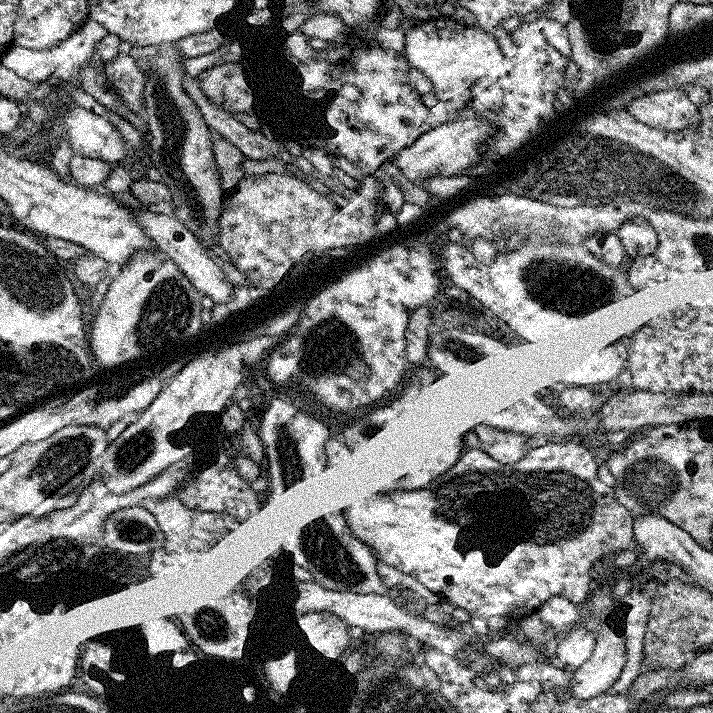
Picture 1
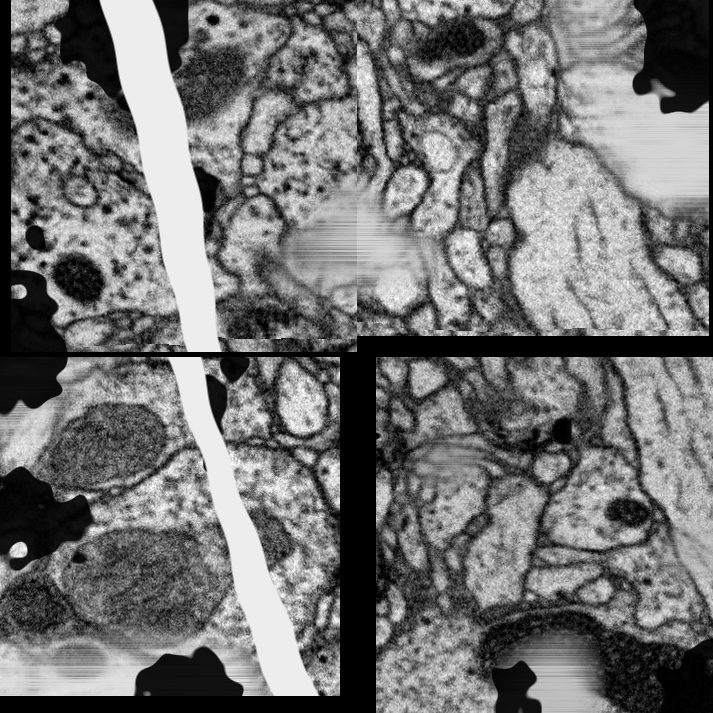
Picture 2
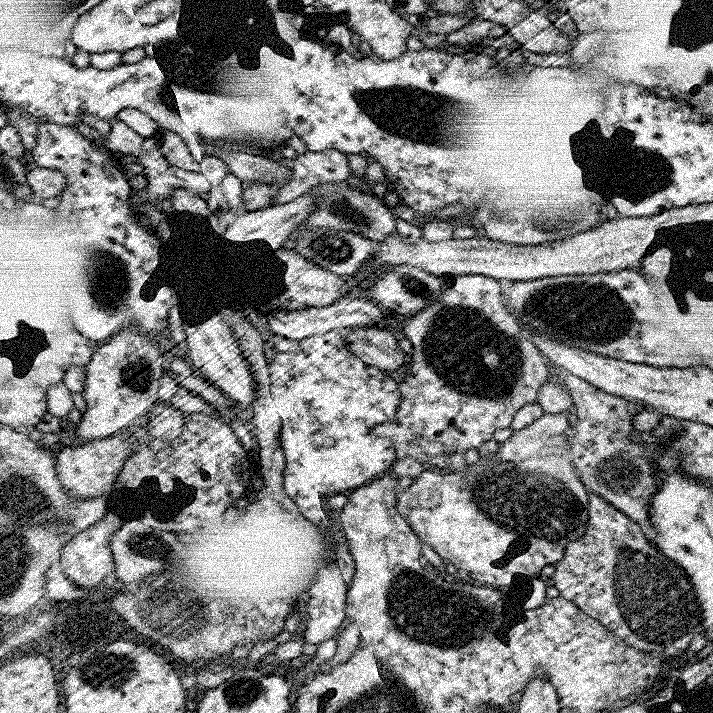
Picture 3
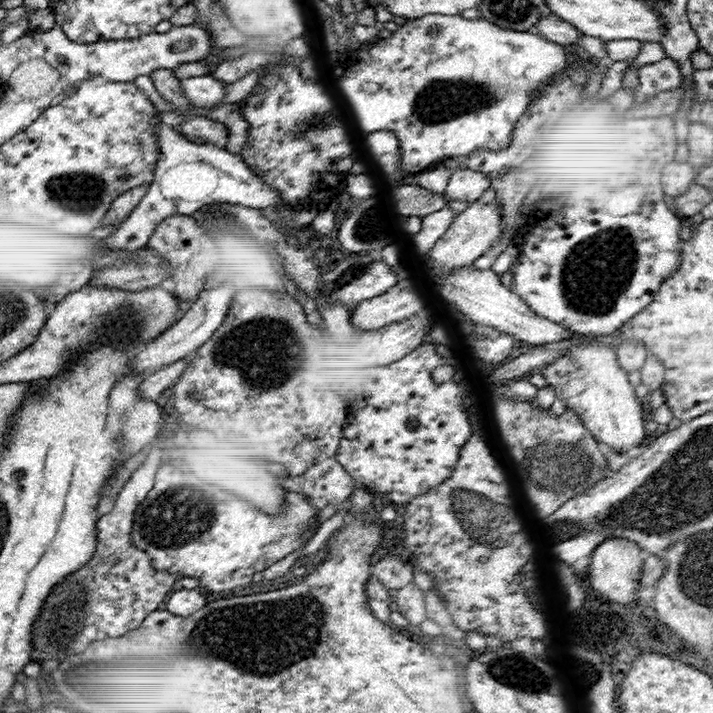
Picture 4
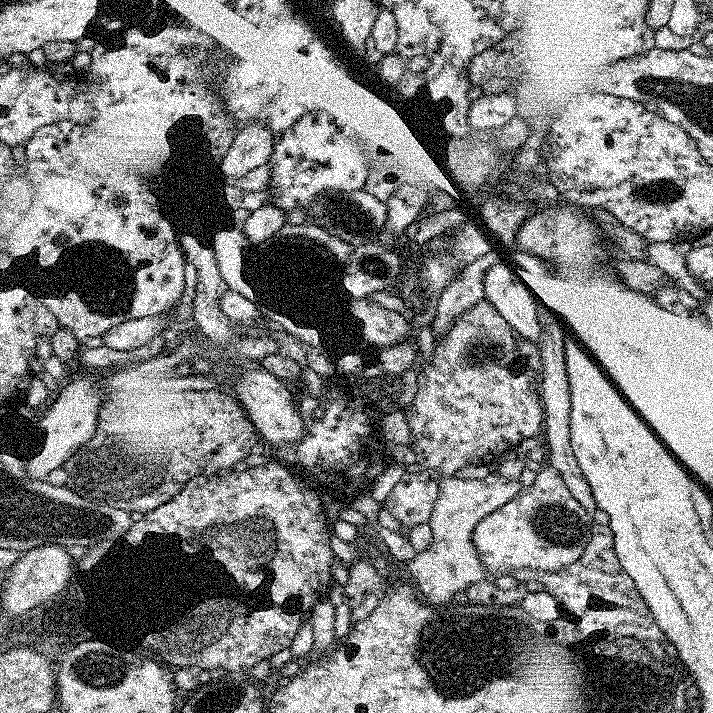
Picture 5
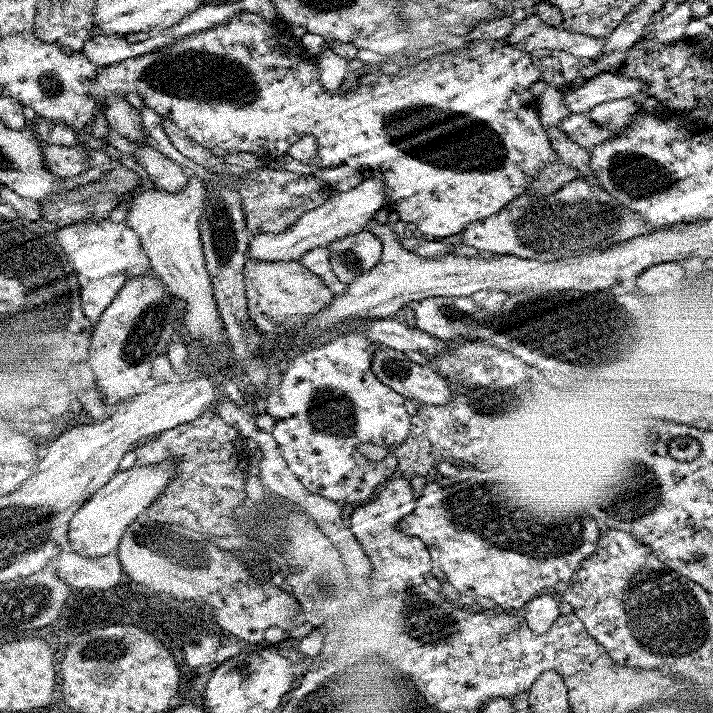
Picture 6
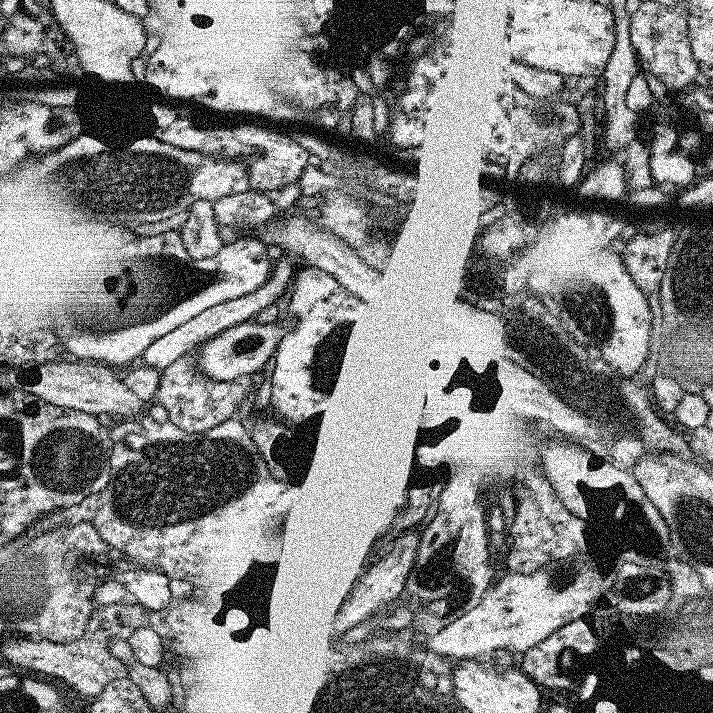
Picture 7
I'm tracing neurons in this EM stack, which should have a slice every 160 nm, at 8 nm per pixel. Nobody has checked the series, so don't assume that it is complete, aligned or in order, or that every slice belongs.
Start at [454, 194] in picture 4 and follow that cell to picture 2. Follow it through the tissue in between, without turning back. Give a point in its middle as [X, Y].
[272, 109]

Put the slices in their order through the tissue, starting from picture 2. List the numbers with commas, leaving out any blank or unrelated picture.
2, 5, 4, 3, 6, 7, 1

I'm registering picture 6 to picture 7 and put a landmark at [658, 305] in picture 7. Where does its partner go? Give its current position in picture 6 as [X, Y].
[91, 309]

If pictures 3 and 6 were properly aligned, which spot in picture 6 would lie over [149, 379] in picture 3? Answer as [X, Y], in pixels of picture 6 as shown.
[143, 363]

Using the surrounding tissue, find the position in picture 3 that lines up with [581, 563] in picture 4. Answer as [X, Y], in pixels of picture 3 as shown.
[102, 567]

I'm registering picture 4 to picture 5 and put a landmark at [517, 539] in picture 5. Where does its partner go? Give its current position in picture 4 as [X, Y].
[212, 530]

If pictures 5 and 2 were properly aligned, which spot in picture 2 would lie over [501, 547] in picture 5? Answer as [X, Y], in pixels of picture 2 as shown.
[555, 537]

